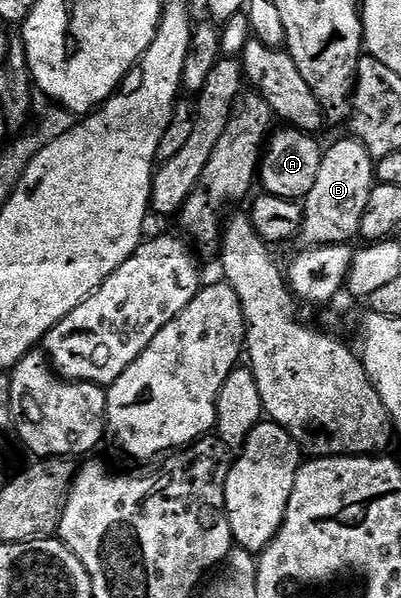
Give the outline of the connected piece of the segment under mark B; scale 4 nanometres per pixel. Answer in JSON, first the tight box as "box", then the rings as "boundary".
{"box":[299,139,375,247],"boundary":[[[348,139],[349,141],[337,141],[333,146],[324,150],[321,166],[319,167],[319,176],[315,178],[315,187],[311,187],[311,191],[303,198],[303,208],[305,211],[305,221],[301,225],[299,234],[300,240],[306,241],[306,246],[316,247],[318,245],[343,245],[352,242],[352,237],[356,238],[361,232],[361,220],[363,219],[363,211],[367,207],[367,199],[371,195],[375,184],[375,158],[369,154],[363,147],[363,143],[359,143],[356,139]]]}

